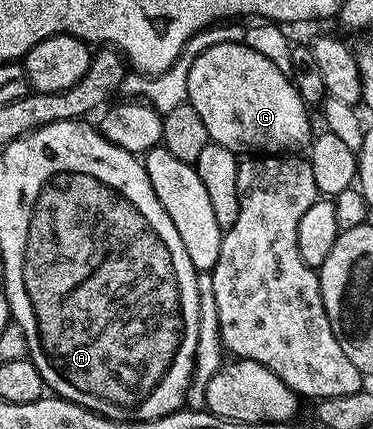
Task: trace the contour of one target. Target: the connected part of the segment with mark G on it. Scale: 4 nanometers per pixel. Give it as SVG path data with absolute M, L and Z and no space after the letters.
M214 42L208 50L194 57L188 70L186 98L196 114L200 114L211 141L235 154L294 154L311 143L310 116L306 113L309 112L308 105L300 98L289 75L278 70L268 58L250 49L245 42Z

